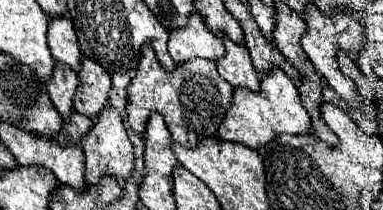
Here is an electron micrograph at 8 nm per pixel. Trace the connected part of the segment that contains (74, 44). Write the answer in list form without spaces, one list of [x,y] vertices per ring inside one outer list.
[[[52,16],[48,22],[48,48],[54,60],[68,64],[74,72],[80,70],[80,48],[68,16]]]

